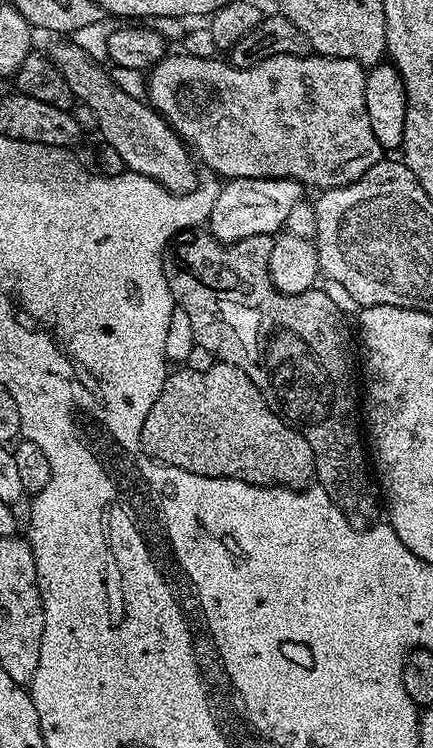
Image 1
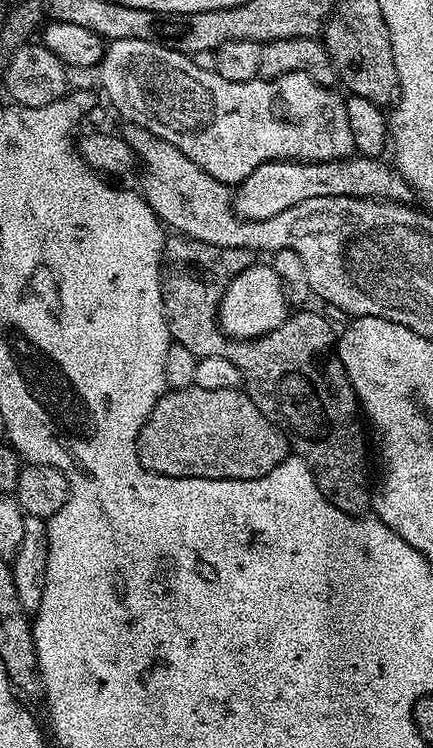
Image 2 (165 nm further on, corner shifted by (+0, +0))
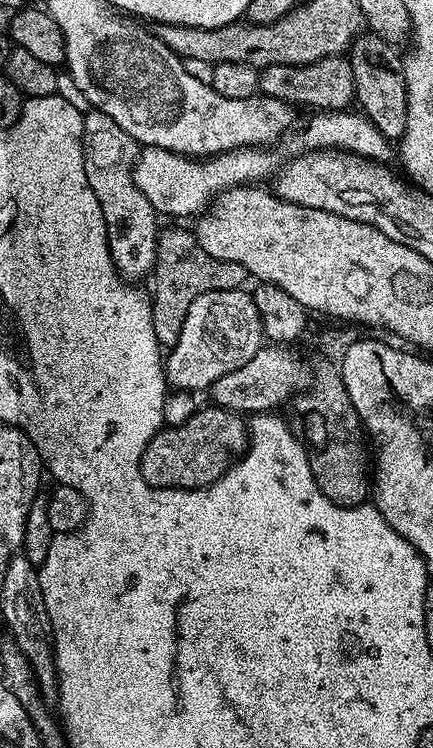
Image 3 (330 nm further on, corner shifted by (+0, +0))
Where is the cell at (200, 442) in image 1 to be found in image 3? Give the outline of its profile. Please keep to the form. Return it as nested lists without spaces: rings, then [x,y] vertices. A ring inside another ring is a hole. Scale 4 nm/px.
[[[209,406],[201,407],[181,425],[167,425],[150,438],[152,447],[144,456],[144,474],[148,478],[150,487],[158,484],[161,488],[191,488],[193,484],[213,481],[230,465],[237,463],[248,449],[248,424],[239,412],[232,412],[226,408]]]

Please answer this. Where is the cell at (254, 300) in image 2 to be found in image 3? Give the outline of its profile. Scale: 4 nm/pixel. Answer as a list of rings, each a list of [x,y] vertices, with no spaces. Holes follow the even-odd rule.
[[[243,287],[210,290],[206,294],[198,294],[198,298],[190,302],[190,310],[186,310],[186,322],[182,322],[182,334],[178,334],[178,342],[167,349],[166,359],[163,361],[164,379],[173,389],[193,394],[199,393],[199,388],[208,390],[222,374],[244,366],[259,352],[265,343],[262,322],[258,318],[258,310],[251,295],[244,291]]]

